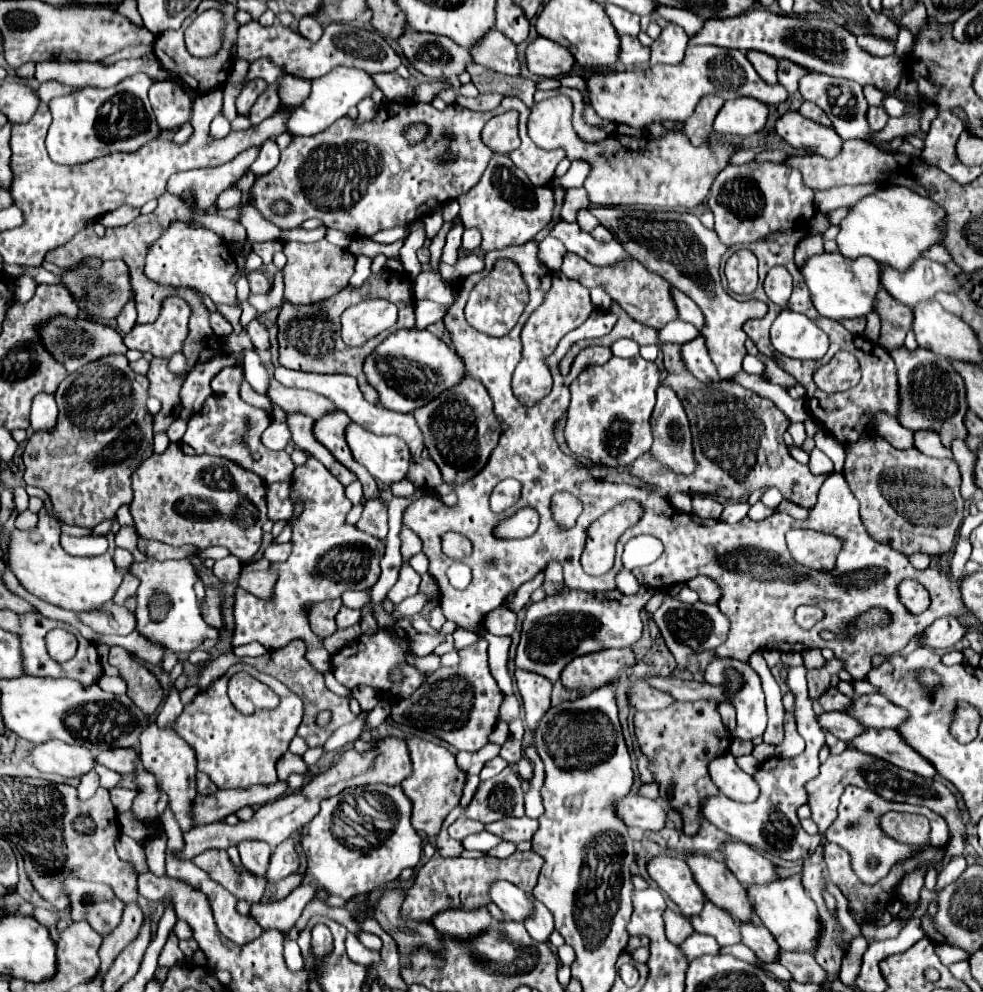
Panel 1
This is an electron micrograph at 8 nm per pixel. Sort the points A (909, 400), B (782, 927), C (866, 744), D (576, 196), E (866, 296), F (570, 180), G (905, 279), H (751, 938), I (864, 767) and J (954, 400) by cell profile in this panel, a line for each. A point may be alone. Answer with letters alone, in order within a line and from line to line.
A J
B
C
D
E
F
G
H
I

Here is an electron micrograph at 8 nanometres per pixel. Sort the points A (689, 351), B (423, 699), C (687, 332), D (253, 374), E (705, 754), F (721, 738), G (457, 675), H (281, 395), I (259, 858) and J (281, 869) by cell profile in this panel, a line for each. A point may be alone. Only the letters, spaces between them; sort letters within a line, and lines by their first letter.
A
B G
C
D
E F
H
I
J

